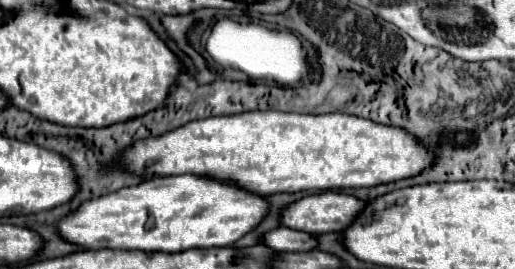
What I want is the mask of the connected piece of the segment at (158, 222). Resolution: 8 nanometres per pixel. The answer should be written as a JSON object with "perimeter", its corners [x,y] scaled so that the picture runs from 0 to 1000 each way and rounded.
{"perimeter":[[[344,651],[301,658],[165,747],[150,784],[118,807],[107,844],[122,896],[161,926],[351,941],[375,918],[445,918],[483,866],[515,792],[518,747],[507,725],[480,717],[456,688],[425,680],[406,658]]]}

